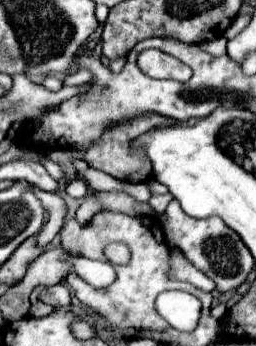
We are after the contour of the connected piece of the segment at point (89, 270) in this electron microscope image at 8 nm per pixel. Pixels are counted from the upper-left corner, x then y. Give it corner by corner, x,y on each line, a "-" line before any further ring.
71,258
75,272
91,286
109,286
115,280
115,270
109,262
93,262
87,258

